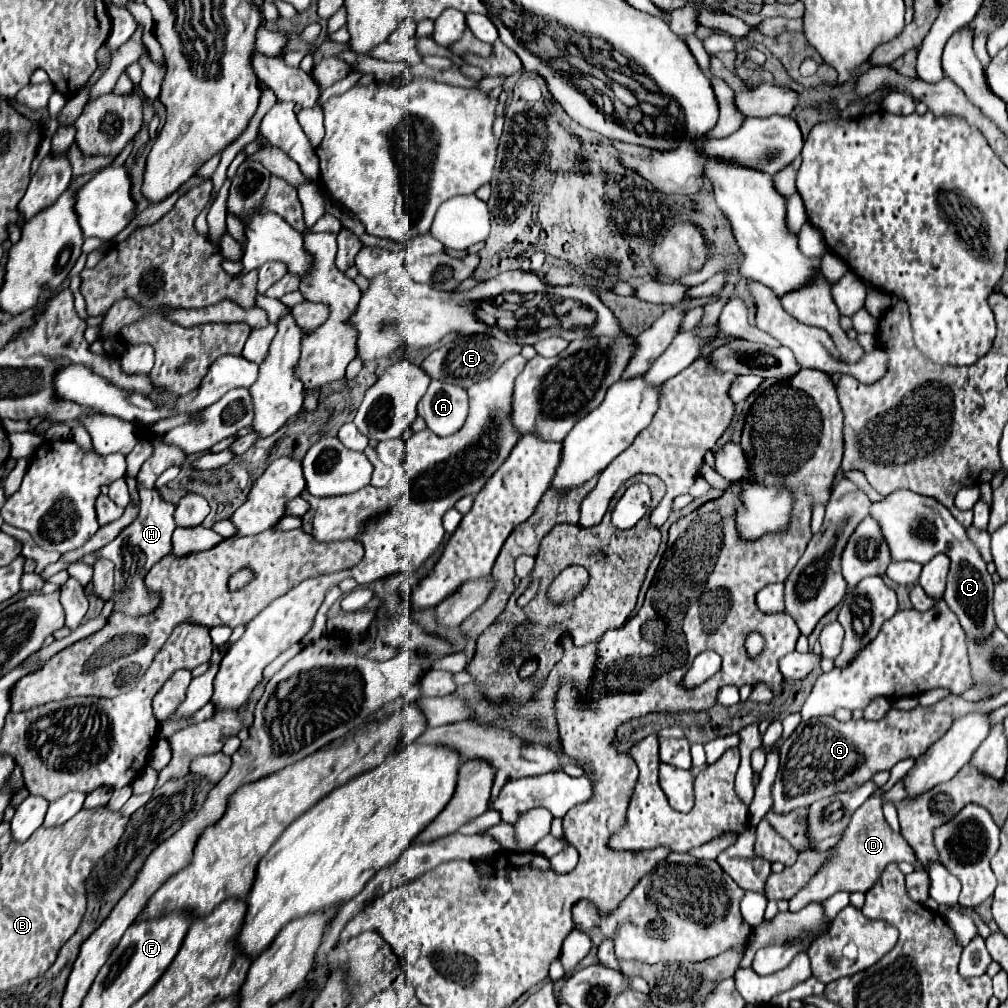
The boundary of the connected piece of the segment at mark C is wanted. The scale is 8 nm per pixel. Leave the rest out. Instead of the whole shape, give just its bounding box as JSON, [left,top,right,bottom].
[870,490,996,640]

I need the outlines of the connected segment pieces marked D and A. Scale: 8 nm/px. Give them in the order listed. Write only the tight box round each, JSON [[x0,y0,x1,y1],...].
[[790,794,922,912],[418,380,468,436]]

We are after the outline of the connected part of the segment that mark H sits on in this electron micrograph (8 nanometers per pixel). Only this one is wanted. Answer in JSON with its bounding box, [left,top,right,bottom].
[98,488,176,616]

